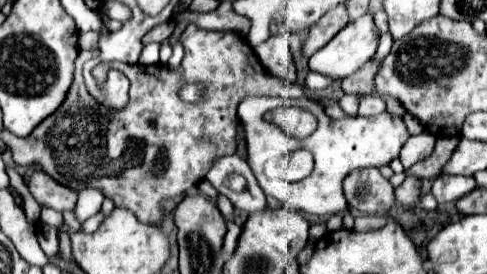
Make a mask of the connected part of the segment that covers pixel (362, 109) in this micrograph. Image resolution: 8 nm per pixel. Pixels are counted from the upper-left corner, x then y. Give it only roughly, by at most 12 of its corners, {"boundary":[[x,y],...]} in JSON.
{"boundary":[[361,96],[359,114],[373,116],[385,110],[381,98]]}

